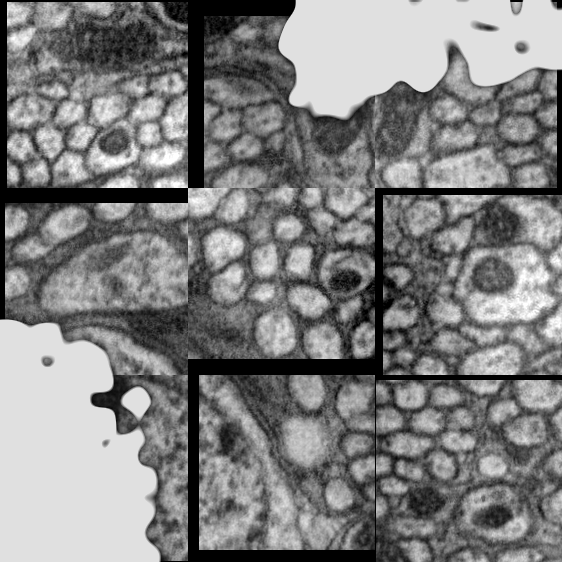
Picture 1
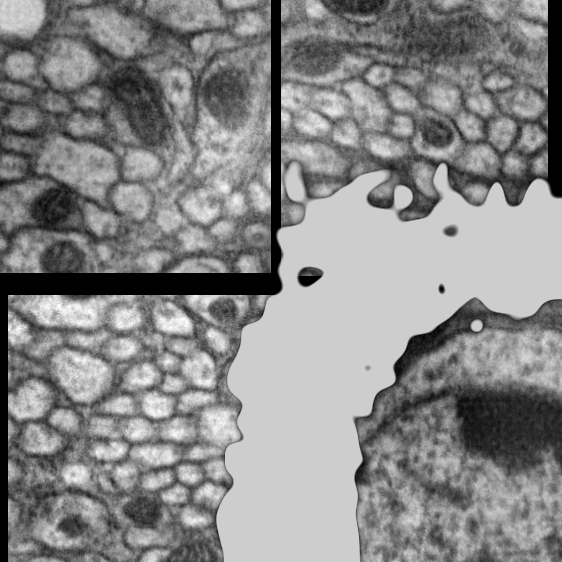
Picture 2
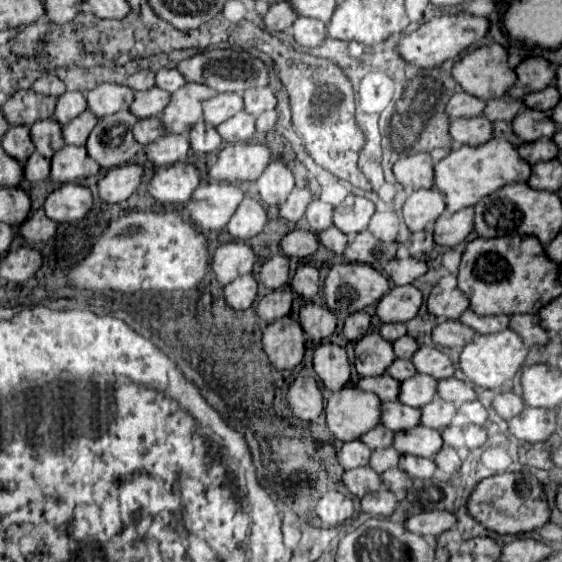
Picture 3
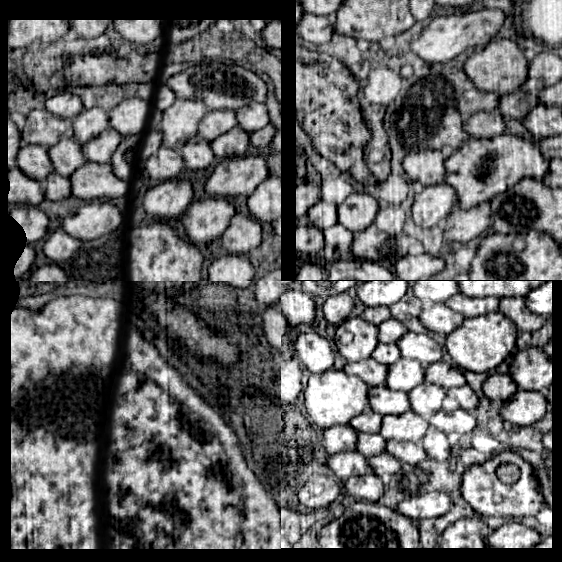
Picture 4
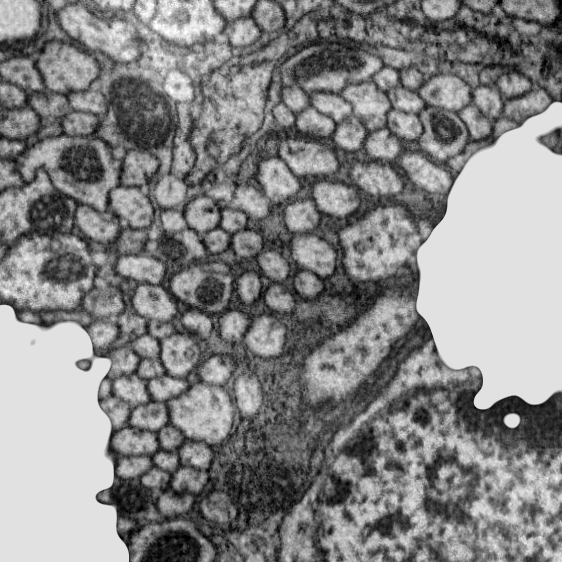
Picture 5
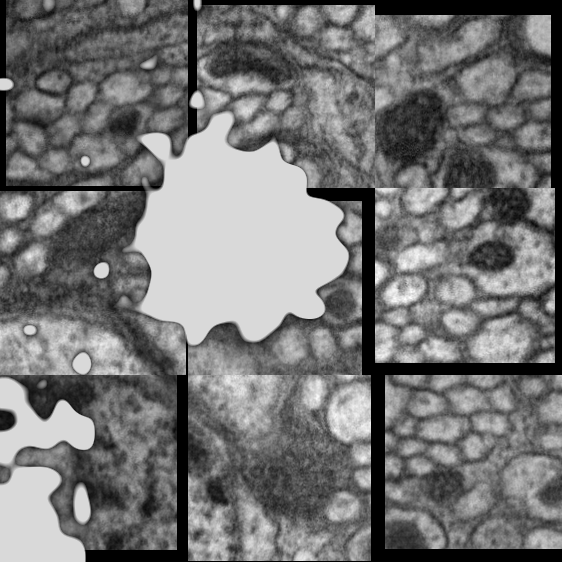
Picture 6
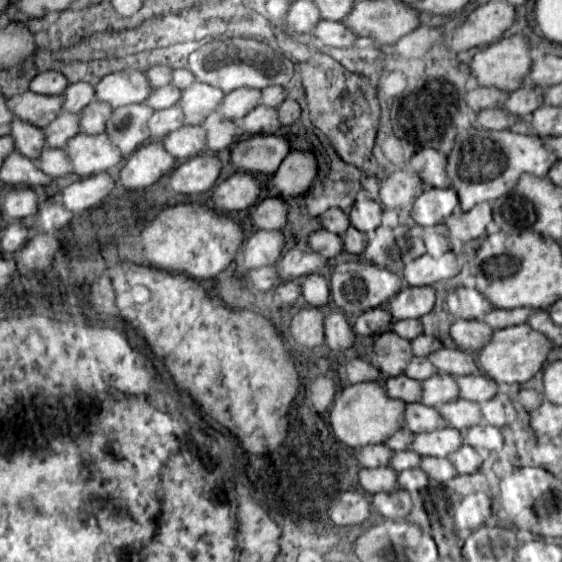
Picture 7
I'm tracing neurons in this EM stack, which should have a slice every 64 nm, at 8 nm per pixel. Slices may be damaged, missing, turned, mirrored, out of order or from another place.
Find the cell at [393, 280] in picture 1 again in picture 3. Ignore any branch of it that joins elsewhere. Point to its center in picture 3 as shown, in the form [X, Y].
[403, 271]

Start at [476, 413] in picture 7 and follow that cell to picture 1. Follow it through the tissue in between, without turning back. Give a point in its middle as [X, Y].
[427, 422]

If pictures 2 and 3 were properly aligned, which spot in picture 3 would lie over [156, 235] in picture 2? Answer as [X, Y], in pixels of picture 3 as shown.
[394, 244]

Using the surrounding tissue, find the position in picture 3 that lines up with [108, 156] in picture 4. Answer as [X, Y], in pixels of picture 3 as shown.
[87, 135]

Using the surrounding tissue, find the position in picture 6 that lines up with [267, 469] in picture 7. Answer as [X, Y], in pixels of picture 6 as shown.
[263, 467]

